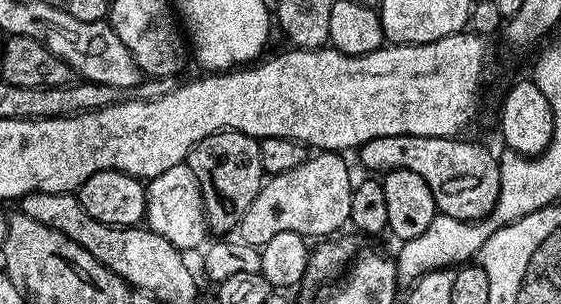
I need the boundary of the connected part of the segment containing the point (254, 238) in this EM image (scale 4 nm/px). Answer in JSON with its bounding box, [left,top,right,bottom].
[239,151,355,248]

